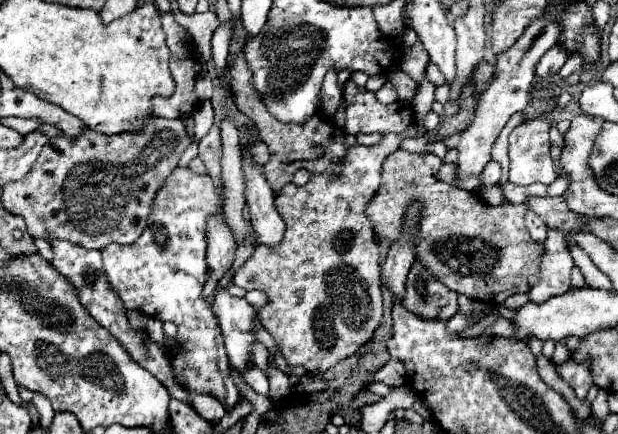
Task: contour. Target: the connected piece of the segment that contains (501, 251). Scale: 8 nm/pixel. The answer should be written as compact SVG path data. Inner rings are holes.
M394 151L386 157L382 165L382 181L372 197L372 201L366 207L366 217L372 223L374 237L378 243L388 241L390 245L402 239L404 233L404 221L408 215L408 207L412 203L420 203L420 221L418 229L412 235L414 247L416 247L416 259L436 277L440 279L448 289L462 293L470 299L484 301L488 305L500 305L506 297L516 293L528 293L538 281L540 281L540 259L544 253L544 245L536 243L524 223L526 205L484 205L476 193L462 191L458 187L448 187L448 183L438 181L434 175L442 167L442 159L436 155L418 155L408 151Z

